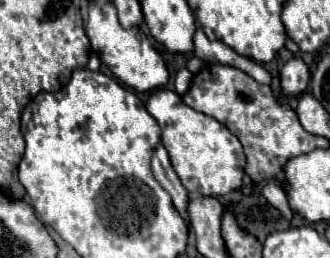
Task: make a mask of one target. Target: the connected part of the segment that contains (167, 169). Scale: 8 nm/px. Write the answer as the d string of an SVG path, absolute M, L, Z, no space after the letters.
M158 144L156 150L154 150L154 156L152 156L152 172L154 172L156 180L160 182L160 186L172 196L172 202L174 202L176 210L188 220L188 212L186 212L188 192L182 186L182 182L178 180L172 164L168 160L168 152L166 152L166 148L162 144Z

